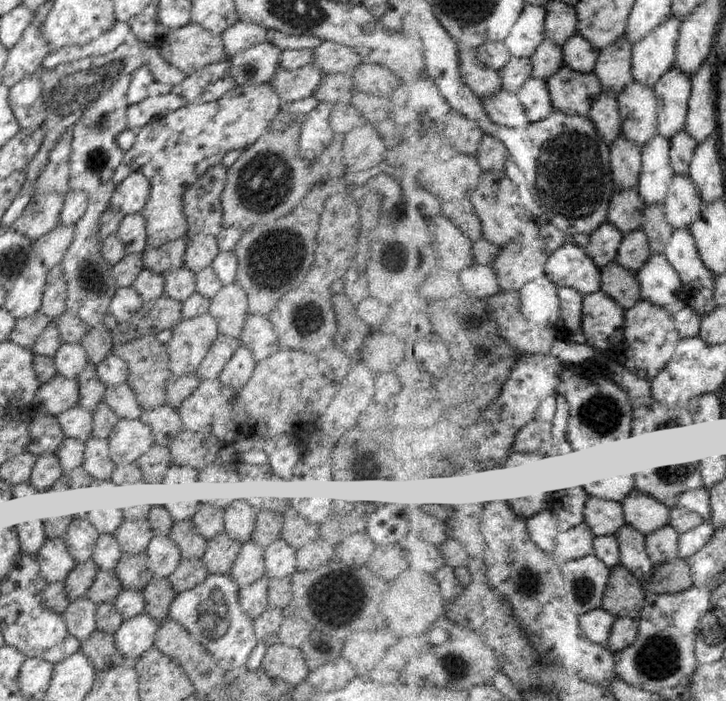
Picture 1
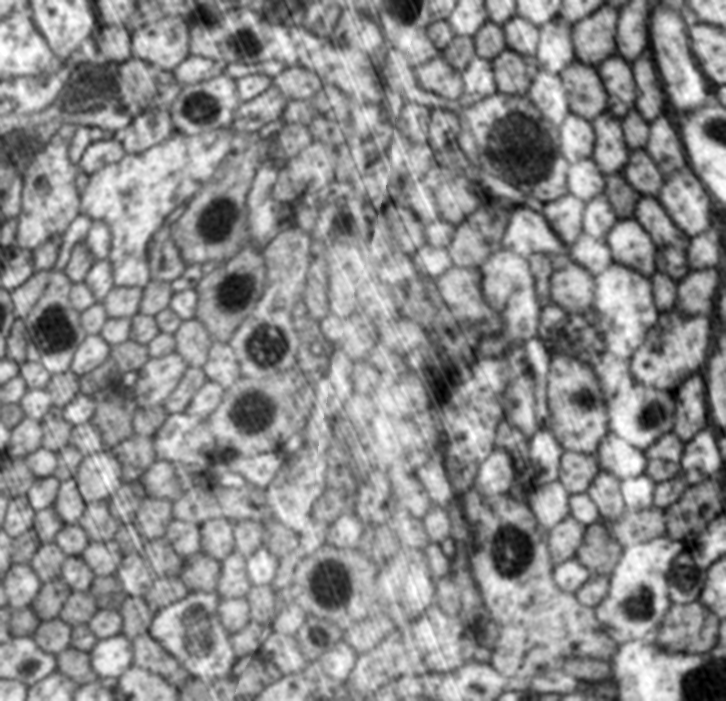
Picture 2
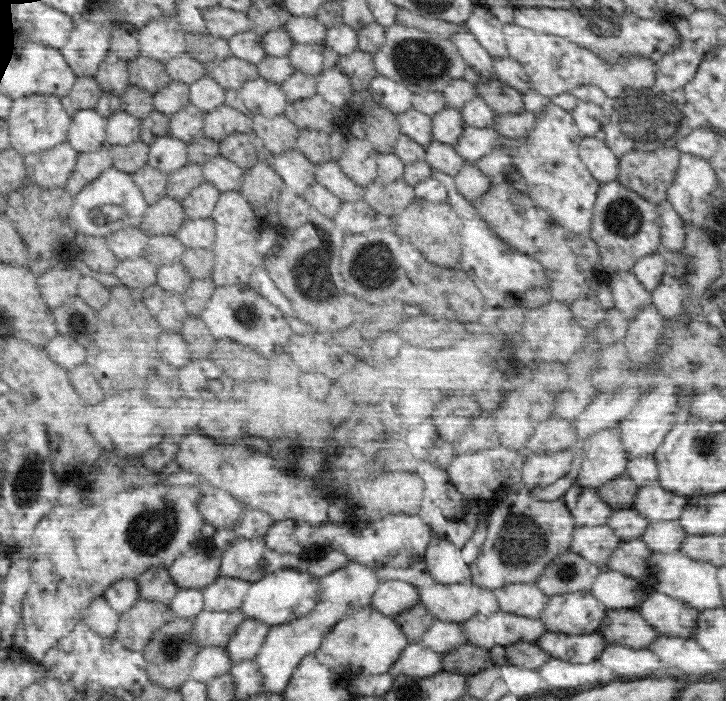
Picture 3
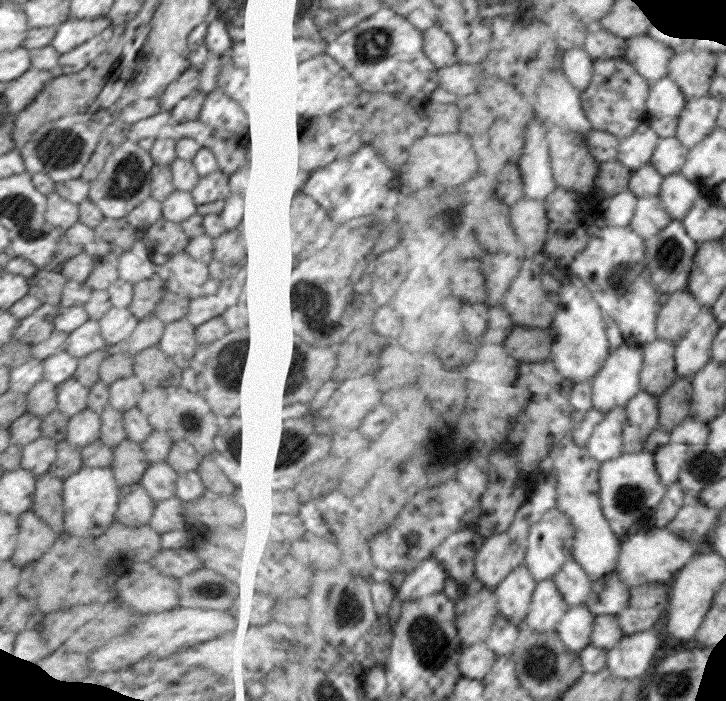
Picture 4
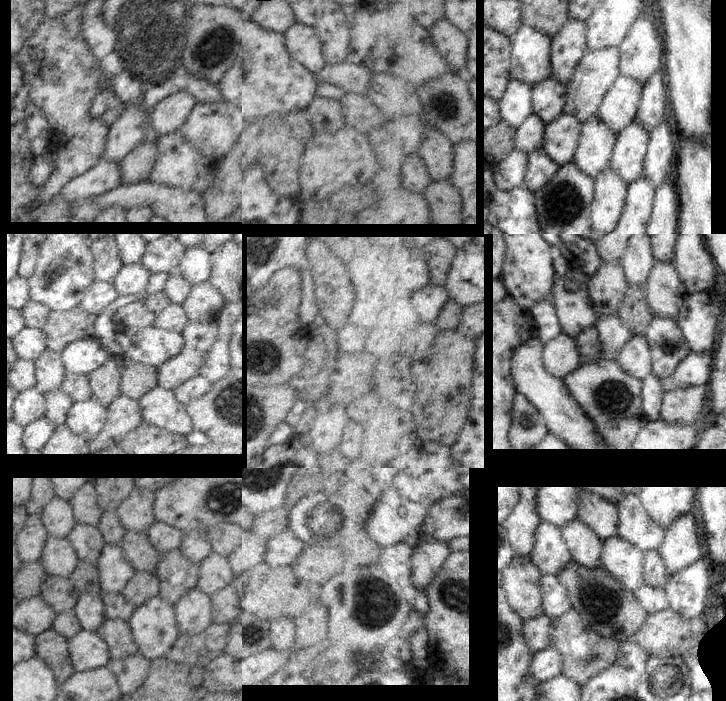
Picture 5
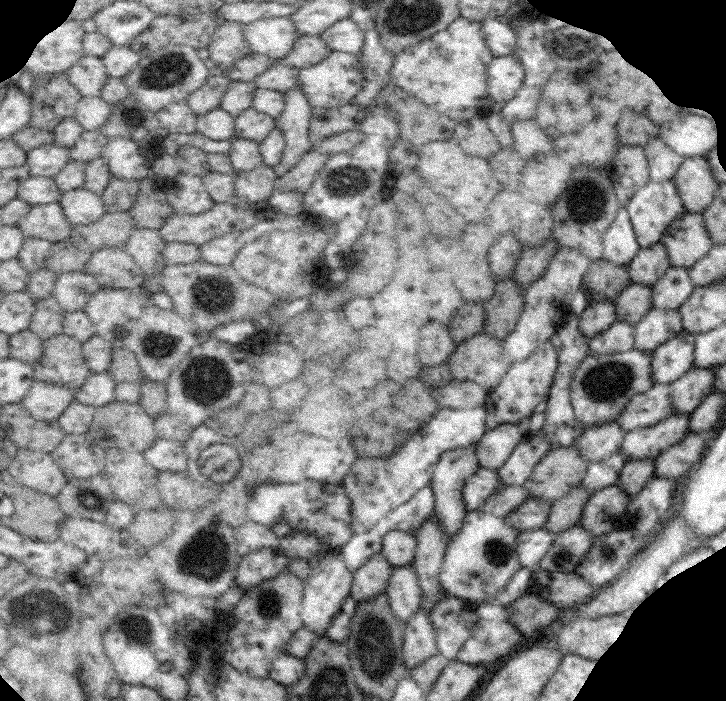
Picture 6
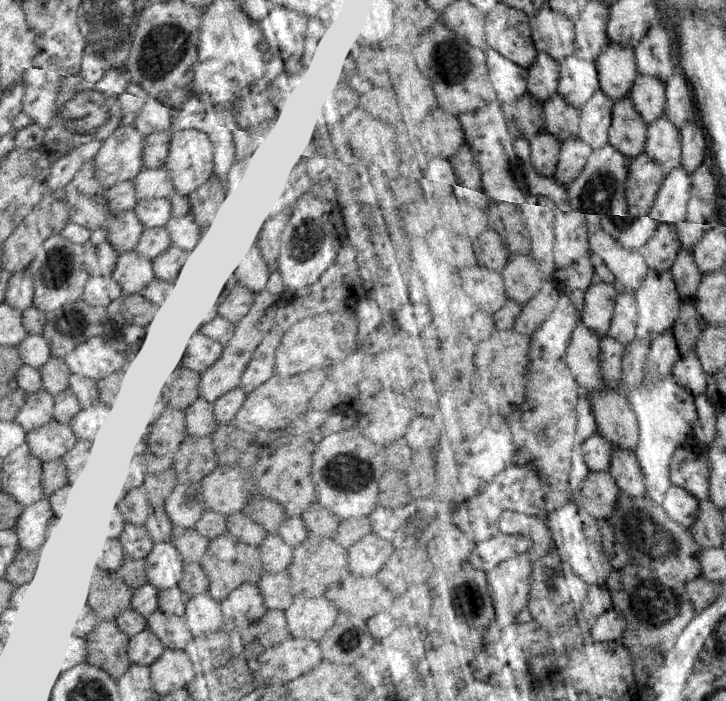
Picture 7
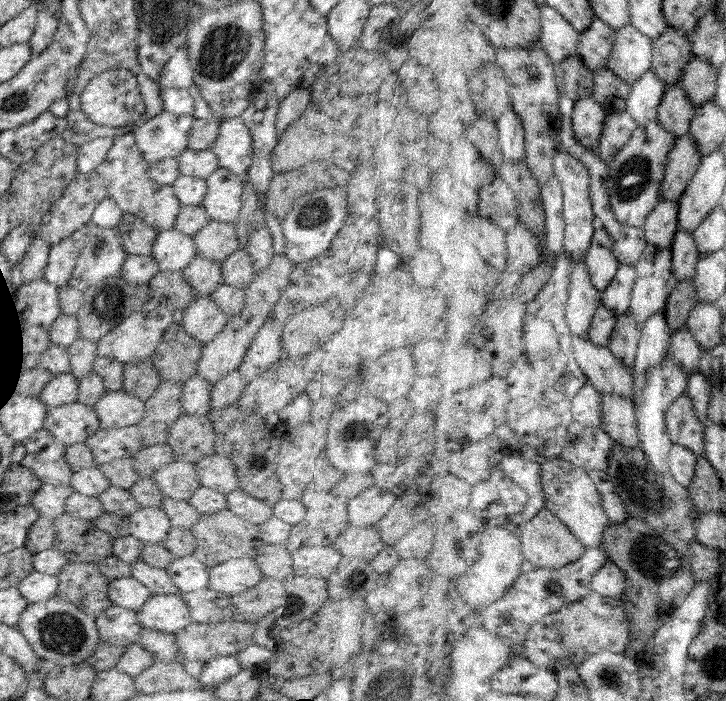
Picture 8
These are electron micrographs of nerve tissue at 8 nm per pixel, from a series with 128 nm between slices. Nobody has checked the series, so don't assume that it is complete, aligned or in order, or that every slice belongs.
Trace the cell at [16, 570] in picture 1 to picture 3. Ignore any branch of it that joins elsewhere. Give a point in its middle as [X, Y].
[88, 43]

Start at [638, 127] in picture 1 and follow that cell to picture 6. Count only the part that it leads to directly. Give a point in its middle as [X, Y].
[648, 411]

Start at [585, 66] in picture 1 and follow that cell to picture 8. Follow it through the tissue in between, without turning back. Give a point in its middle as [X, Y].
[649, 94]

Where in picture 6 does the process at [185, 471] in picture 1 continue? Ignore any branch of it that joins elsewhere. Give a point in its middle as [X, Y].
[73, 292]

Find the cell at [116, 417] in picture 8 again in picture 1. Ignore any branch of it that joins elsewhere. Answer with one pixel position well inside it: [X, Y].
[132, 439]

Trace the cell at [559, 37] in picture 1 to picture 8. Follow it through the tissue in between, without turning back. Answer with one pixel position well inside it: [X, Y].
[632, 57]

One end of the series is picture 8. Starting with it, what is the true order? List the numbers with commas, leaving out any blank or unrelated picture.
8, 7, 6, 5, 4, 3, 2, 1

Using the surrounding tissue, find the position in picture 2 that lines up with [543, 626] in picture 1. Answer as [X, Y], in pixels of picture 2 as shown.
[524, 594]

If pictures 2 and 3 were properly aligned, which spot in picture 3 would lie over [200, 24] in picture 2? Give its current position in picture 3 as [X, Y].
[707, 221]

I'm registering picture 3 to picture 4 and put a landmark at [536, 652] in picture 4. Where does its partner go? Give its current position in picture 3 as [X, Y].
[183, 634]

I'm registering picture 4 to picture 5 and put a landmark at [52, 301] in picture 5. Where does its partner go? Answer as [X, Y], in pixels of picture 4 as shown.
[103, 202]

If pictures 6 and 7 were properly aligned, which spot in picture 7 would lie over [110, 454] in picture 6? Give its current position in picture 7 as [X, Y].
[329, 595]

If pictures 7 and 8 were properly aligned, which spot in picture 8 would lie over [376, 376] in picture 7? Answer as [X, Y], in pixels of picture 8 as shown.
[386, 334]

